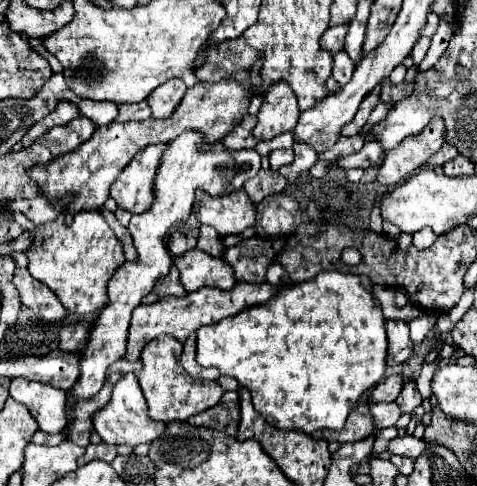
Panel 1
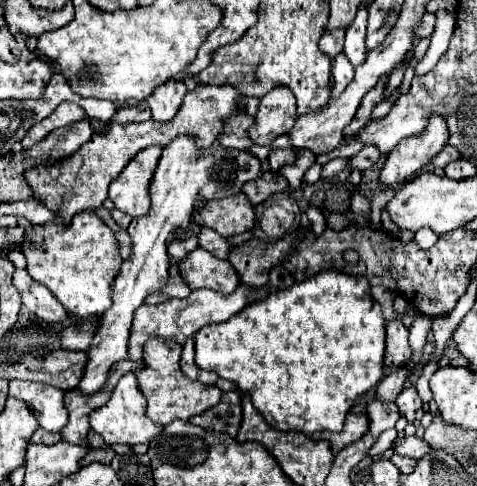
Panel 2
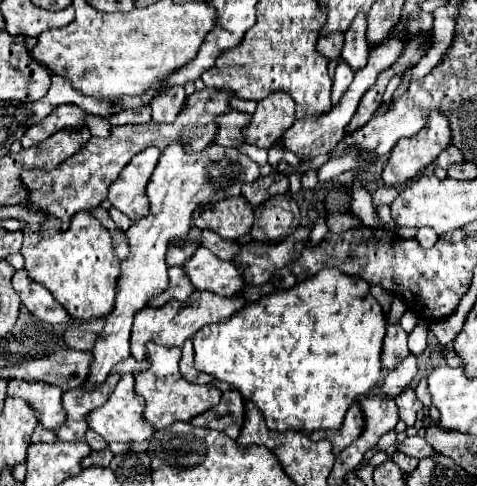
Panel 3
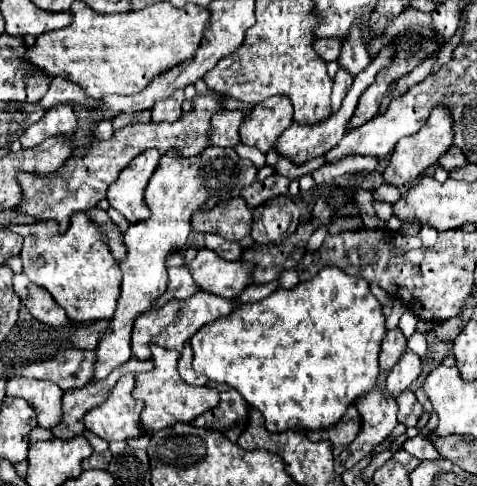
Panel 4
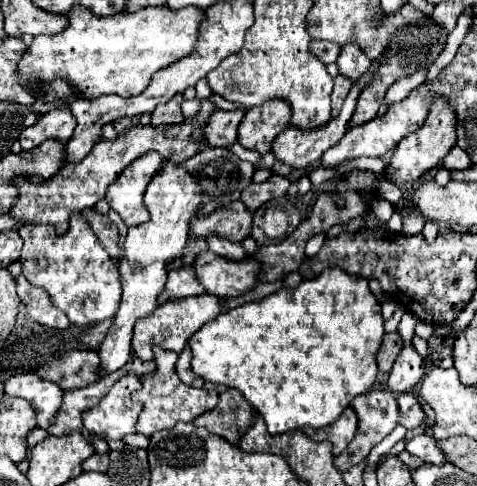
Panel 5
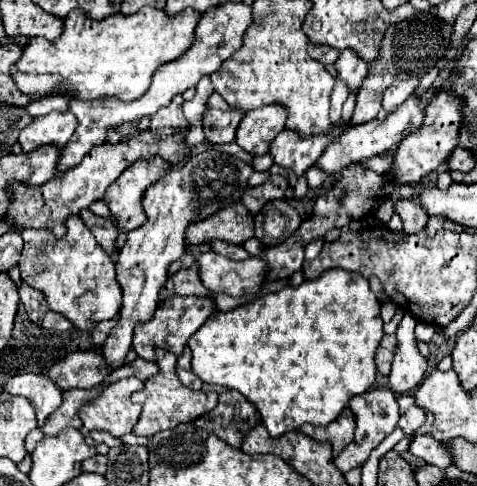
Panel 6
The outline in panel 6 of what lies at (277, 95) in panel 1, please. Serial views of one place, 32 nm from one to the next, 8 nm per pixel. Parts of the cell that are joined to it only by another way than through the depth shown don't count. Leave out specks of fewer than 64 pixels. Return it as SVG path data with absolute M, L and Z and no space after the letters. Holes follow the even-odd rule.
M278 104L246 112L236 132L236 144L254 156L262 156L268 152L268 144L276 138L276 134L284 130L284 120L286 108Z

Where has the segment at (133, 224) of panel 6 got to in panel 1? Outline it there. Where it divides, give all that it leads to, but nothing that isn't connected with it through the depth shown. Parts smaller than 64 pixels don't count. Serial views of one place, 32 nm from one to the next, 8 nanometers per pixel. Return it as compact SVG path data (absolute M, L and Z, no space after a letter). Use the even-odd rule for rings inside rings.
M164 144L144 148L144 152L138 152L132 158L132 164L124 168L118 180L112 182L110 196L116 200L118 208L130 214L140 214L150 208L154 200L152 182L154 182L164 150L166 150Z

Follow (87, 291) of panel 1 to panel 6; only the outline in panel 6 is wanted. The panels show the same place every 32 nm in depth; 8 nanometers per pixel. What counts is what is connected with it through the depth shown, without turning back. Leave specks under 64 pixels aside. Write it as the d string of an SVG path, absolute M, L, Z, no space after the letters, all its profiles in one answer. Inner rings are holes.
M68 216L64 224L66 234L60 240L50 238L50 230L24 230L24 250L18 268L22 280L44 294L46 304L52 312L62 314L78 330L88 332L98 322L110 320L118 314L122 304L122 288L116 280L110 256L102 250L80 216Z

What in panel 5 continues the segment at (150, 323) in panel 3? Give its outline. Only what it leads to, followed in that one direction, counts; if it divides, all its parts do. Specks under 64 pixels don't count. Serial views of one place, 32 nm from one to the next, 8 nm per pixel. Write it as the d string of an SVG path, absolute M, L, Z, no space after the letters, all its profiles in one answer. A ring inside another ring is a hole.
M202 294L202 296L190 296L184 298L180 302L170 300L166 304L162 304L160 308L154 310L152 316L142 318L136 322L134 326L134 340L132 340L132 350L140 360L152 360L152 344L162 346L164 350L172 350L172 352L182 352L184 344L188 342L188 338L202 328L206 322L214 320L220 312L226 312L224 306L220 306L220 300L212 294Z

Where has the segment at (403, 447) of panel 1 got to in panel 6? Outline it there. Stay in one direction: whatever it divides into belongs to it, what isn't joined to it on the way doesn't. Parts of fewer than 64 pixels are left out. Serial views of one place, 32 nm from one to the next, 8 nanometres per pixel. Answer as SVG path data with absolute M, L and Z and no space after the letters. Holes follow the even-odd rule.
M430 434L416 436L410 442L410 452L416 454L418 458L426 460L428 464L434 464L438 468L448 468L454 464L454 454L448 450L442 442L436 442Z

